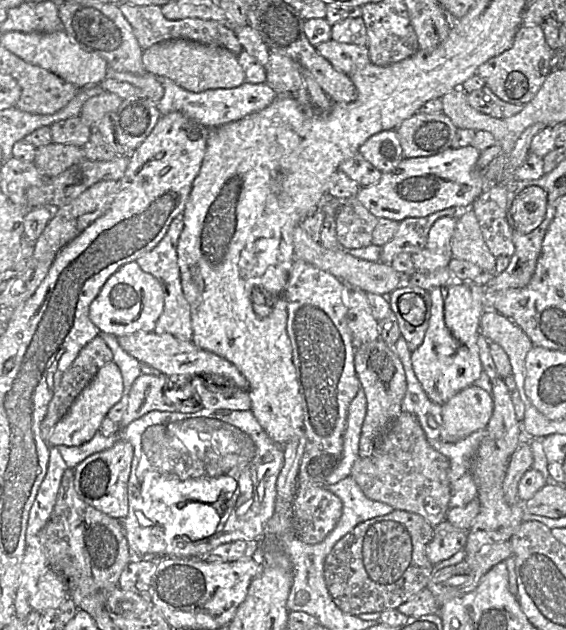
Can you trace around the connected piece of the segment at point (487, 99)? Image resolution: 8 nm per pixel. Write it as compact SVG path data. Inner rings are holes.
M484 85L482 88L467 93L469 105L477 111L494 118L508 118L521 112L525 104L513 104L500 99Z

